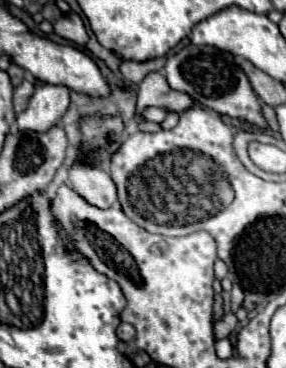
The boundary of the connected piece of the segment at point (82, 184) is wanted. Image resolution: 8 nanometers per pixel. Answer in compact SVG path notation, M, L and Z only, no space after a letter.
M75 159L75 163L67 171L71 189L79 193L79 197L83 197L89 205L109 209L113 207L113 203L119 203L115 183L107 171L83 165L79 159Z

